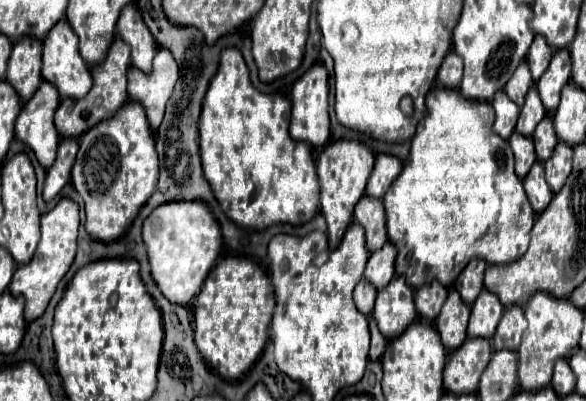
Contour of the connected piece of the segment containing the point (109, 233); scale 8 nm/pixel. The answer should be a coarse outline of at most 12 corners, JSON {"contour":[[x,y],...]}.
{"contour":[[142,103],[86,131],[72,183],[114,241],[158,185]]}

